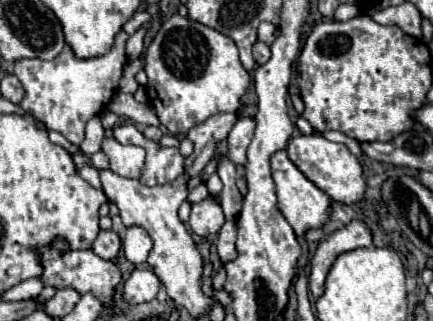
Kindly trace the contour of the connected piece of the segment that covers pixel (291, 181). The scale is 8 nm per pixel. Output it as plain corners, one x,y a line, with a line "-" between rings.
286,150
276,152
272,156
272,178
276,182
276,196
278,196
278,208
288,220
288,224
294,228
298,238
304,238
310,230
322,228
326,220
330,220
330,204
332,200
328,198
326,192
316,188
286,156

